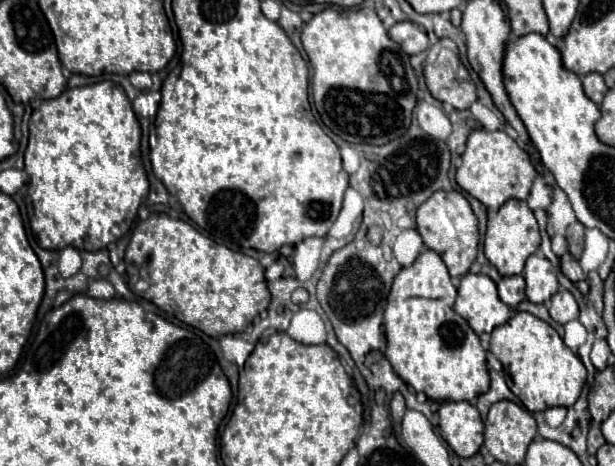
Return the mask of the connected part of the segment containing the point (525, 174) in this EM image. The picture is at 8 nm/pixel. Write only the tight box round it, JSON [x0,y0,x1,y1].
[456,130,536,210]

